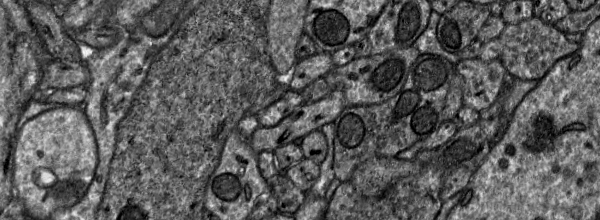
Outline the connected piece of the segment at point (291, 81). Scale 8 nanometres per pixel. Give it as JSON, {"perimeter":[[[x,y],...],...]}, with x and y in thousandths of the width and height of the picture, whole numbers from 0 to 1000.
{"perimeter":[[[530,232],[520,255],[497,273],[478,350],[478,405],[502,418],[527,359],[540,350],[557,305],[552,250],[553,241]]]}

